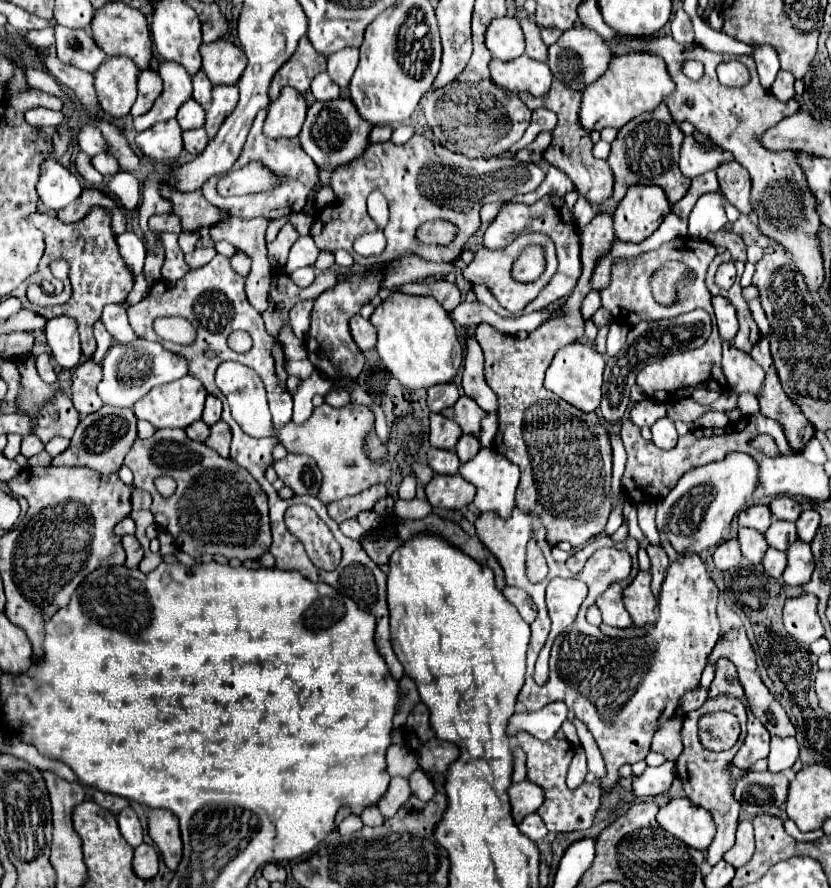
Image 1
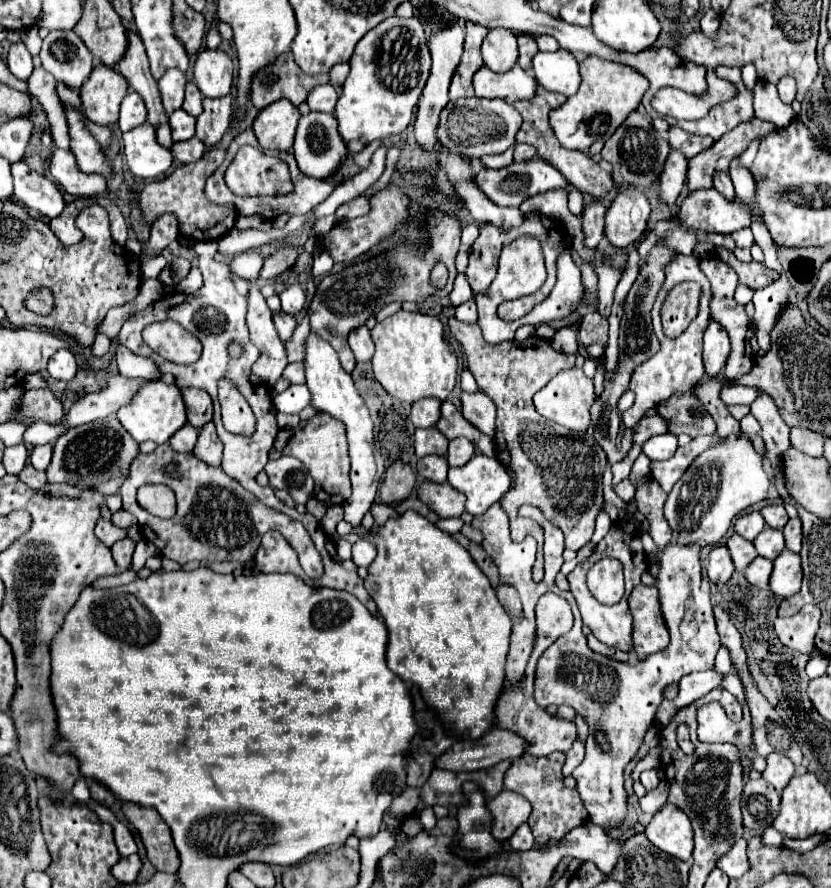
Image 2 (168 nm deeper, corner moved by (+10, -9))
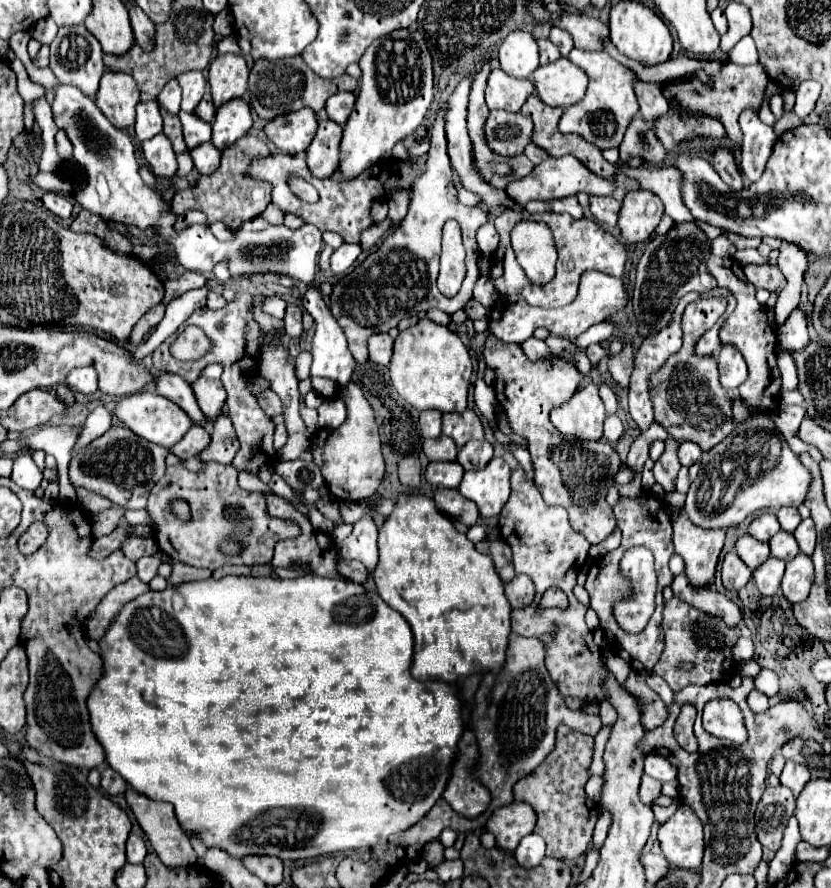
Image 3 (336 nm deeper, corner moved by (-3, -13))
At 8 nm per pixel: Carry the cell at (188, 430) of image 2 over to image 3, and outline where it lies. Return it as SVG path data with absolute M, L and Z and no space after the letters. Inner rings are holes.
M192 425L188 433L182 437L182 441L178 441L170 451L180 459L188 459L198 455L202 449L206 449L208 441L210 441L210 435L206 433L206 429L200 425Z

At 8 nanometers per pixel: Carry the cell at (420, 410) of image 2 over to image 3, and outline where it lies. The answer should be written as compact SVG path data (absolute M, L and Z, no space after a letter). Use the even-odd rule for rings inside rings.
M422 411L420 413L420 431L422 437L438 437L442 427L442 413L440 411Z

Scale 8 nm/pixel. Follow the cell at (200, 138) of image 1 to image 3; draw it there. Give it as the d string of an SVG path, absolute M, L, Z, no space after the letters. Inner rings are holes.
M210 141L192 149L190 155L192 155L192 161L194 161L196 169L200 171L200 175L210 175L220 165L220 151Z

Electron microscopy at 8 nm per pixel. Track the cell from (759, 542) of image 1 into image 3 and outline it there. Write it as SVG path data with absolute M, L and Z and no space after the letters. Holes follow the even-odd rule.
M744 535L736 541L736 551L738 557L754 571L758 569L758 565L762 565L762 561L766 561L770 557L770 547L768 543L756 541L752 535Z

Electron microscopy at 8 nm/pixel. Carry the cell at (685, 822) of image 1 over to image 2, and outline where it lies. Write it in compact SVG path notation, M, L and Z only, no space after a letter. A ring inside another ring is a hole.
M663 805L645 827L645 833L647 839L661 851L681 861L691 861L693 827L689 817L675 805Z

